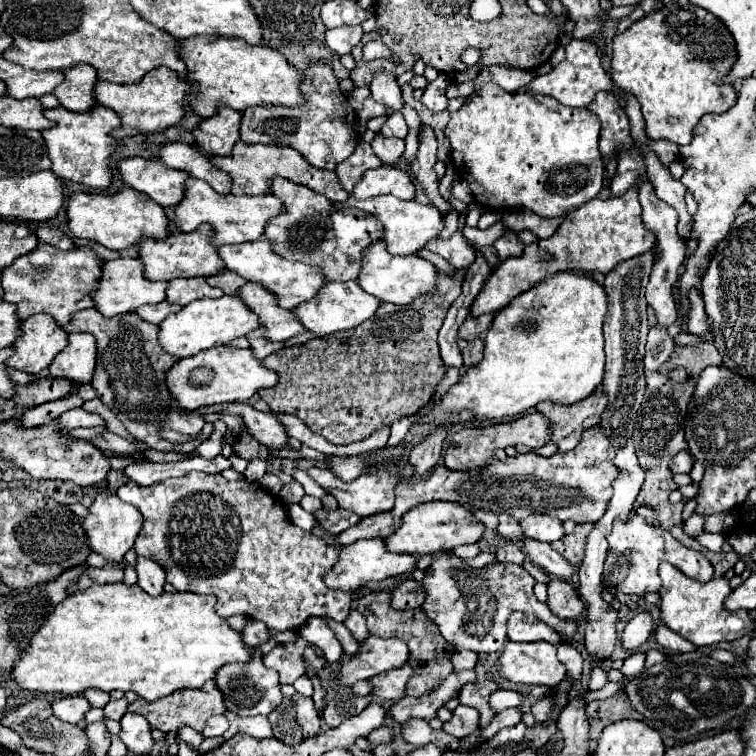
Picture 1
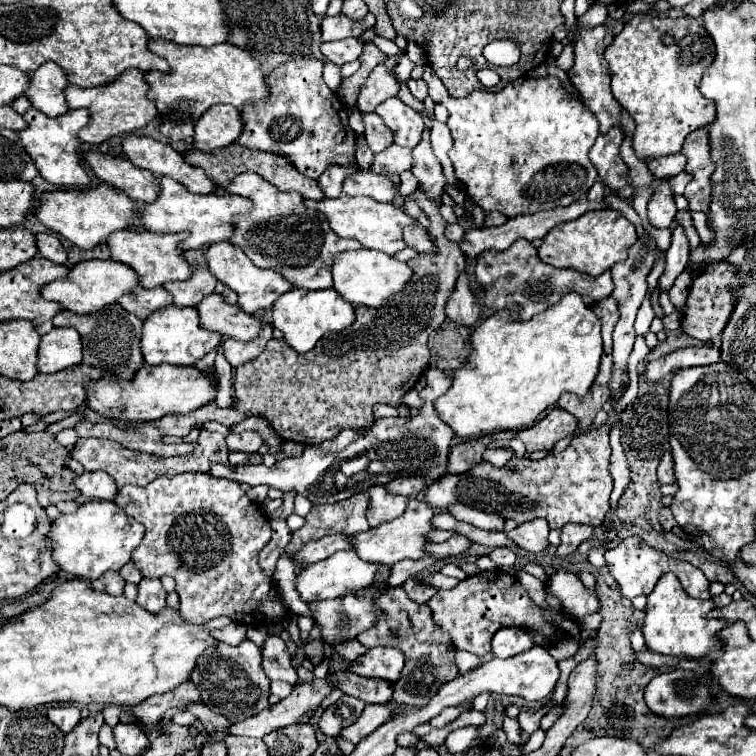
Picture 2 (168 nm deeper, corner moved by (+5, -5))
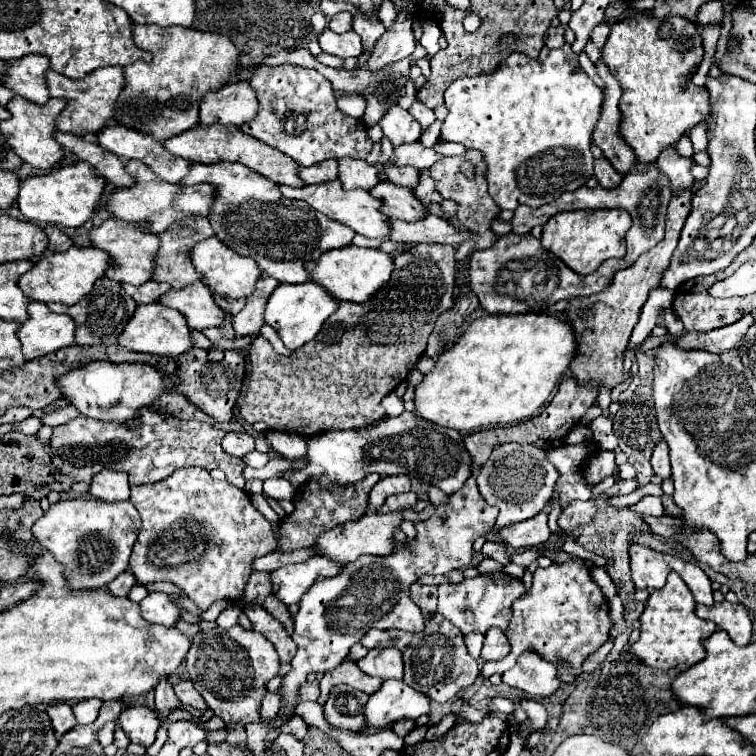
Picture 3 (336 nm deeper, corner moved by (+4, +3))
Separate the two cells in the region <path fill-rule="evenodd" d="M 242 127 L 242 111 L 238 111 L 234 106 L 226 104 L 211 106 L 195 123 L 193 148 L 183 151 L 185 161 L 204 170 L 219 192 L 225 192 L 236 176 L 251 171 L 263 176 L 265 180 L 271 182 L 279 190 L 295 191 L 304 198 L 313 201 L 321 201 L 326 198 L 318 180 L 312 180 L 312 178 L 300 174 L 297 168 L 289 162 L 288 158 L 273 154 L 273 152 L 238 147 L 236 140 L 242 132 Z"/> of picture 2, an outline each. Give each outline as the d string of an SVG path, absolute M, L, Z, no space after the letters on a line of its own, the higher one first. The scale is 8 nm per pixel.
M216 104L207 109L194 127L193 147L210 152L236 143L243 127L242 111Z
M237 143L224 146L218 150L204 152L202 150L196 150L196 148L183 151L185 161L189 162L193 166L200 167L205 171L205 174L211 181L214 182L219 192L225 192L231 182L235 180L236 176L243 174L244 172L256 172L260 176L263 176L265 180L268 180L282 191L295 191L301 194L306 199L313 201L321 201L326 198L321 190L318 180L312 180L307 178L304 174L300 174L297 168L289 162L288 158L279 154L273 154L273 152L266 152L262 150L250 149L246 147L238 147Z

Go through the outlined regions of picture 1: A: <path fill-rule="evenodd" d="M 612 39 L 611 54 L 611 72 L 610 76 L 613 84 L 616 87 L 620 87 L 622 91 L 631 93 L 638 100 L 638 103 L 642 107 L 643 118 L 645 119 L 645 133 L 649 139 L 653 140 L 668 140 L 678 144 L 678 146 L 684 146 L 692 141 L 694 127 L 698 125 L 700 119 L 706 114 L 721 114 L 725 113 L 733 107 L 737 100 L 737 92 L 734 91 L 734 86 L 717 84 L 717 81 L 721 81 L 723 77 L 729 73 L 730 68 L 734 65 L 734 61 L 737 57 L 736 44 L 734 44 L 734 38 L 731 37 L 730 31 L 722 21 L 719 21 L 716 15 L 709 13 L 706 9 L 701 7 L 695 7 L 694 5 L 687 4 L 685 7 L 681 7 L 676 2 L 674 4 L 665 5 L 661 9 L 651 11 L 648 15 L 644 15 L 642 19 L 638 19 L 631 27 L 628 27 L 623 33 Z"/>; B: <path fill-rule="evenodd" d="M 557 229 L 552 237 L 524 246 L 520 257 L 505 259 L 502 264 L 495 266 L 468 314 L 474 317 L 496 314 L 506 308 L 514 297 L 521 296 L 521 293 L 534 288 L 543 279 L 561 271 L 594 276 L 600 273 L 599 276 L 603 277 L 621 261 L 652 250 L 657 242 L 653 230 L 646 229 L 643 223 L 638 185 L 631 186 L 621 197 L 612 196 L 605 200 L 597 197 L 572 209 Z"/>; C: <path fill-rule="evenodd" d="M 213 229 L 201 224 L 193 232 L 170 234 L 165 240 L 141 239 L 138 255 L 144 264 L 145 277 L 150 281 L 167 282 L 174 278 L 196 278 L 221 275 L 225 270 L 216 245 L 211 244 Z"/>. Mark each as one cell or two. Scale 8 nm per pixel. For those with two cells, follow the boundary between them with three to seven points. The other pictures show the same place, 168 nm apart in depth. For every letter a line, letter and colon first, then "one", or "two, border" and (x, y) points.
A: one
B: one
C: one

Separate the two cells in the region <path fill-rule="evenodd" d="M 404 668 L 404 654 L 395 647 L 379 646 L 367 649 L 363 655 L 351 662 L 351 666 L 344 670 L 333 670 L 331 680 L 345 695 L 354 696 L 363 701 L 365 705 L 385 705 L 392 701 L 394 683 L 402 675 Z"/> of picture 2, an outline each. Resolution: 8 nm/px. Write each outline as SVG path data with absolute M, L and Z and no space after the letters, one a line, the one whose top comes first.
M379 646L367 649L351 662L346 673L366 678L379 678L396 683L404 668L404 654L395 647Z
M339 669L331 672L331 680L345 695L354 696L363 701L365 705L385 705L392 701L394 683L386 680L366 678Z

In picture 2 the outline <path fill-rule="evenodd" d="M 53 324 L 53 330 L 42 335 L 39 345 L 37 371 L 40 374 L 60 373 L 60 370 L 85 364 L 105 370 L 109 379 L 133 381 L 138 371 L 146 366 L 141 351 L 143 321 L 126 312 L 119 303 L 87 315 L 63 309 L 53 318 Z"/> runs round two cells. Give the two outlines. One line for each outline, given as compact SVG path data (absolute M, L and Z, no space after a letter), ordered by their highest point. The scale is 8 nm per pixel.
M119 303L110 305L94 314L77 314L69 310L62 310L53 318L54 327L74 328L81 336L83 348L83 362L94 369L105 370L107 378L133 381L138 371L146 366L141 351L141 337L143 321L138 320L135 314L126 312Z
M53 327L51 332L42 335L38 349L38 373L60 373L60 370L72 369L82 362L82 340L77 330Z

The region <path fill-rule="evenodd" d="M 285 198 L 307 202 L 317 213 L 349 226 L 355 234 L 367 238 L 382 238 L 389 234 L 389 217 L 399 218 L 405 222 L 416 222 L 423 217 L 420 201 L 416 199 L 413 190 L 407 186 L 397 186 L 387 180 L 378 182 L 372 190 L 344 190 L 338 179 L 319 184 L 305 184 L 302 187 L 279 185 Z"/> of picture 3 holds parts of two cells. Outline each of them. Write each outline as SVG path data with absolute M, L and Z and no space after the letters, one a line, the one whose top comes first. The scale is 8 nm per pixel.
M338 179L319 184L305 184L302 187L279 185L279 189L285 198L307 202L317 213L325 214L328 218L349 226L355 234L374 239L386 237L389 234L388 218L380 209L381 201L374 198L367 190L346 191Z
M384 180L378 182L369 192L381 201L380 209L386 218L395 217L405 222L416 222L423 217L420 201L407 186L397 186Z

